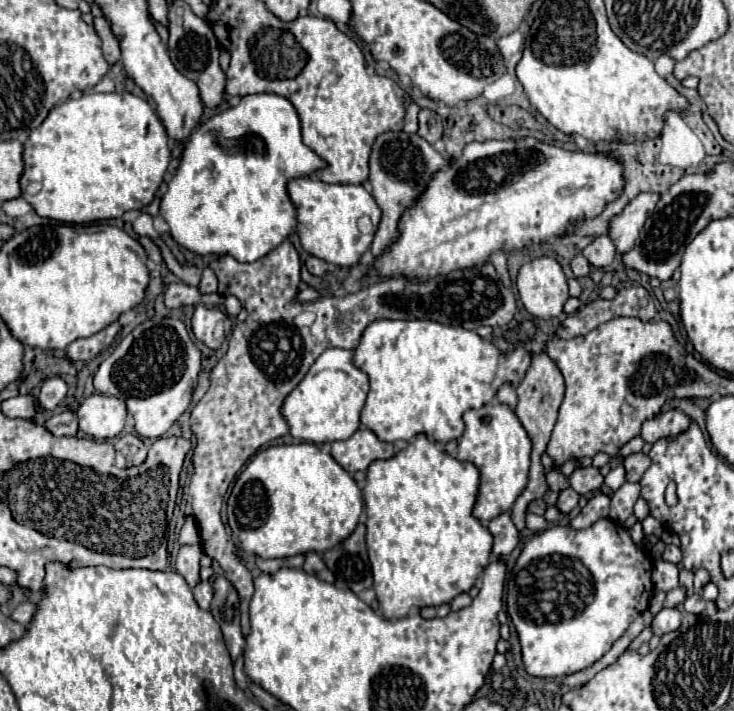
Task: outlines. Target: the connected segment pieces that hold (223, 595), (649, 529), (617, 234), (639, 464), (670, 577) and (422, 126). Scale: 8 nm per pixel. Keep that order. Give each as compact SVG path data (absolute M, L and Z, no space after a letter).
M218 577L214 581L214 599L212 599L210 613L222 627L222 635L224 635L228 653L230 653L232 661L236 661L244 649L244 635L240 631L238 593L226 577Z
M649 515L646 519L644 519L641 522L641 524L645 536L660 534L663 528L662 524L651 515Z
M640 193L640 197L626 205L624 213L616 217L616 221L612 221L610 237L614 239L620 255L634 247L634 241L638 239L638 233L644 227L646 219L650 217L652 209L656 207L658 199L660 199L658 193Z
M632 453L624 459L624 467L626 467L628 481L640 481L646 469L650 467L650 457L644 453Z
M656 561L652 571L652 581L658 591L670 591L678 587L678 567L674 563Z
M422 109L418 113L418 135L422 139L426 139L428 143L434 143L442 137L442 121L440 121L438 113L434 113L430 109Z

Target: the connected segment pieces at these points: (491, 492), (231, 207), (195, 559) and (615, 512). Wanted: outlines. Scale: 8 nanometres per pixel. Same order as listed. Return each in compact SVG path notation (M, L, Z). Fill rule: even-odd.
M484 405L464 413L466 431L458 439L458 459L470 461L480 471L480 485L472 515L482 521L510 511L516 497L522 493L528 481L532 443L526 429L520 425L516 413L508 405Z
M272 93L246 95L238 105L212 115L190 133L180 165L162 197L160 215L168 223L172 239L188 251L198 255L232 255L236 261L252 263L296 231L296 211L286 183L294 177L310 175L320 167L324 167L324 161L304 145L298 113L286 97Z
M182 545L176 557L176 571L186 579L186 583L194 589L200 579L200 559L202 547L200 545Z
M626 481L626 483L624 483L618 491L614 491L614 495L612 495L610 519L622 525L622 523L632 515L632 507L634 507L634 503L636 503L638 497L640 497L640 485Z

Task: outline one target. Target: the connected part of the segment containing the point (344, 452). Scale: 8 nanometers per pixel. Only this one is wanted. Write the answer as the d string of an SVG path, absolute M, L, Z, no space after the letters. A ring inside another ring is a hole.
M362 427L350 439L334 441L330 445L330 453L348 473L356 473L366 471L376 459L394 457L394 447L392 443L380 441L374 431Z

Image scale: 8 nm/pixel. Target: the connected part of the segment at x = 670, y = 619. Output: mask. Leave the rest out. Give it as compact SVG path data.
M662 609L660 613L654 615L652 619L652 633L662 637L664 633L670 633L670 631L676 631L682 623L682 615L678 609Z

